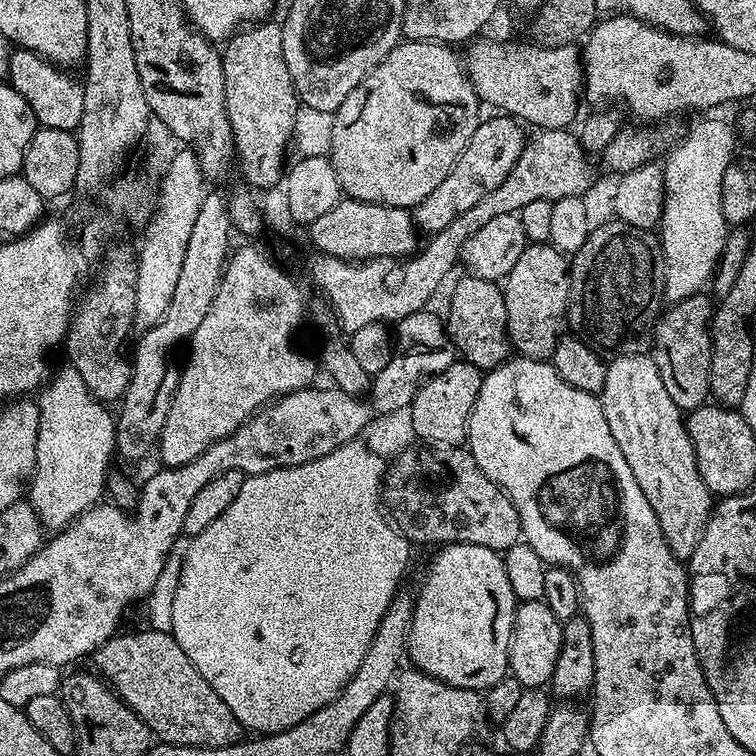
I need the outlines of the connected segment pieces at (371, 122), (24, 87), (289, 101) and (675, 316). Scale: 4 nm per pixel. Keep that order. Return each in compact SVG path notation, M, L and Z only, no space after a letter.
M404 40L397 44L394 50L390 50L390 54L386 54L382 63L374 66L374 70L370 70L370 74L366 74L366 78L362 78L362 82L358 82L358 86L354 86L354 90L350 90L350 94L346 94L346 102L342 102L342 106L338 106L338 110L332 118L333 137L330 138L329 146L330 159L338 174L341 193L347 199L412 210L415 209L418 202L425 200L442 183L442 178L446 178L446 174L450 174L458 154L462 154L466 142L470 142L470 134L474 134L474 130L480 125L482 119L482 113L480 113L482 102L468 81L466 64L461 53L459 56L456 52L459 51L455 47L437 44L435 40Z
M16 48L10 54L10 70L8 83L22 98L26 98L30 110L34 110L34 118L41 128L66 130L75 132L82 122L82 98L84 90L79 79L72 77L71 71L51 64L41 58L37 52L25 48Z
M274 20L245 27L228 38L221 53L226 114L236 144L234 156L239 171L244 171L247 183L256 190L281 183L286 172L284 151L289 151L296 110L301 106L282 50L283 32Z
M701 294L686 298L677 304L668 304L665 312L661 311L655 317L654 327L650 332L650 355L661 372L662 383L666 386L667 393L681 410L698 408L710 396L708 371L712 353L714 304L706 297L707 295Z

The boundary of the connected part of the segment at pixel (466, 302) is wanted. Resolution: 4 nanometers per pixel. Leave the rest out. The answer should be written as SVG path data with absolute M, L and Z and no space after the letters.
M464 274L452 288L452 297L448 300L446 327L457 353L463 359L469 360L475 368L481 370L496 368L509 359L506 306L501 285L497 281Z

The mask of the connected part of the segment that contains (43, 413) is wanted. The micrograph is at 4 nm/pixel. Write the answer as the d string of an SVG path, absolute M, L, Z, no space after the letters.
M65 366L39 389L38 442L36 465L26 492L27 503L36 511L45 529L68 527L87 508L101 503L105 495L105 480L110 471L108 463L116 451L116 422L113 413L86 390L82 374Z

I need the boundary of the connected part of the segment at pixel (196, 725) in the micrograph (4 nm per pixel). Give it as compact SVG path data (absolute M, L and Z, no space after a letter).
M145 627L144 632L124 632L112 636L90 657L91 667L106 681L124 704L149 728L157 741L165 744L181 744L187 748L225 748L238 744L242 739L242 726L234 718L230 706L218 698L218 694L202 678L202 674L186 658L186 650L178 646L171 632L159 632Z

